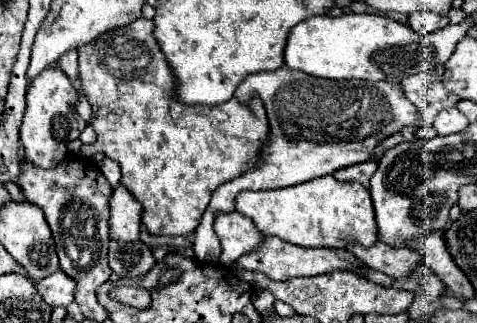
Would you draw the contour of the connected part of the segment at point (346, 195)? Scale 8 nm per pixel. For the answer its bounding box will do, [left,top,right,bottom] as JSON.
[236,176,378,248]

